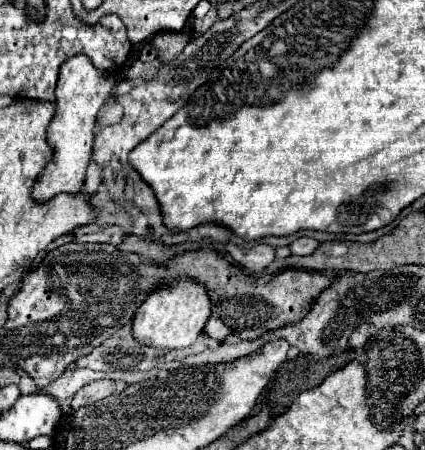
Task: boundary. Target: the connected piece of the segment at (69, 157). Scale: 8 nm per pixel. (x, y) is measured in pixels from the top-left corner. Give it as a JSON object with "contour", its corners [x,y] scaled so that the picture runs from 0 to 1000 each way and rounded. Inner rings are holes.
{"contour":[[[176,120],[144,142],[139,182],[129,200],[134,249],[120,280],[111,284],[111,311],[125,324],[129,342],[120,364],[111,364],[111,373],[101,378],[101,387],[92,391],[78,418],[82,444],[106,449],[139,427],[176,431],[195,418],[200,378],[214,351],[214,329],[219,329],[224,262],[242,227],[261,213],[261,200],[271,196],[271,187],[275,187],[275,173],[266,173],[261,160],[233,160],[233,151],[224,151],[214,133],[205,133],[205,124],[195,120]]]}

